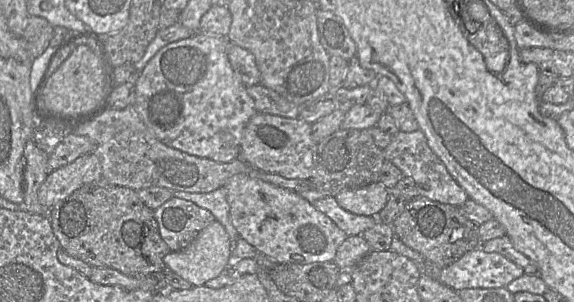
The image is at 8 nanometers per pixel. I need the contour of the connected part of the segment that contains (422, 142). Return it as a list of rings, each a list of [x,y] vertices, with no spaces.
[[[418,129],[414,132],[402,132],[392,135],[390,144],[383,149],[384,157],[387,161],[394,164],[400,169],[404,177],[412,178],[419,187],[419,196],[424,196],[430,200],[451,204],[460,207],[466,200],[469,199],[465,190],[455,181],[450,175],[444,163],[429,147],[424,133]]]

